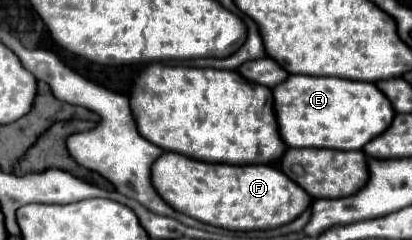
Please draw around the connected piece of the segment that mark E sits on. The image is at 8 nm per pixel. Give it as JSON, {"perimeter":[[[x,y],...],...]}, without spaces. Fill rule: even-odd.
{"perimeter":[[[290,75],[284,83],[272,87],[272,95],[276,99],[280,137],[288,147],[318,145],[340,151],[362,149],[376,135],[384,133],[394,117],[394,109],[386,95],[382,95],[374,83],[364,81]]]}

